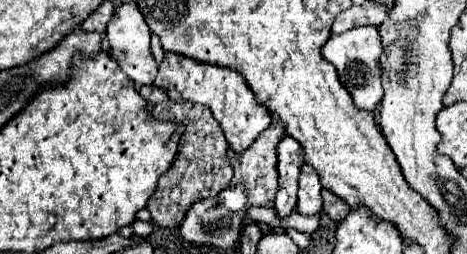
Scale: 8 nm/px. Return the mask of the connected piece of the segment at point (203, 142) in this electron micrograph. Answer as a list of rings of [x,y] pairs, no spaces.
[[[165,100],[165,102],[155,104],[153,114],[159,120],[171,120],[171,122],[185,124],[185,132],[179,142],[179,154],[175,156],[175,162],[171,164],[167,174],[163,174],[159,178],[157,190],[149,198],[149,206],[147,206],[157,224],[161,224],[165,228],[173,228],[183,222],[185,212],[193,202],[215,196],[221,190],[225,190],[233,176],[233,168],[227,158],[227,142],[223,138],[223,130],[219,126],[219,122],[215,122],[215,118],[213,118],[211,110],[207,110],[207,106],[187,102],[187,100],[183,100],[183,102]]]

